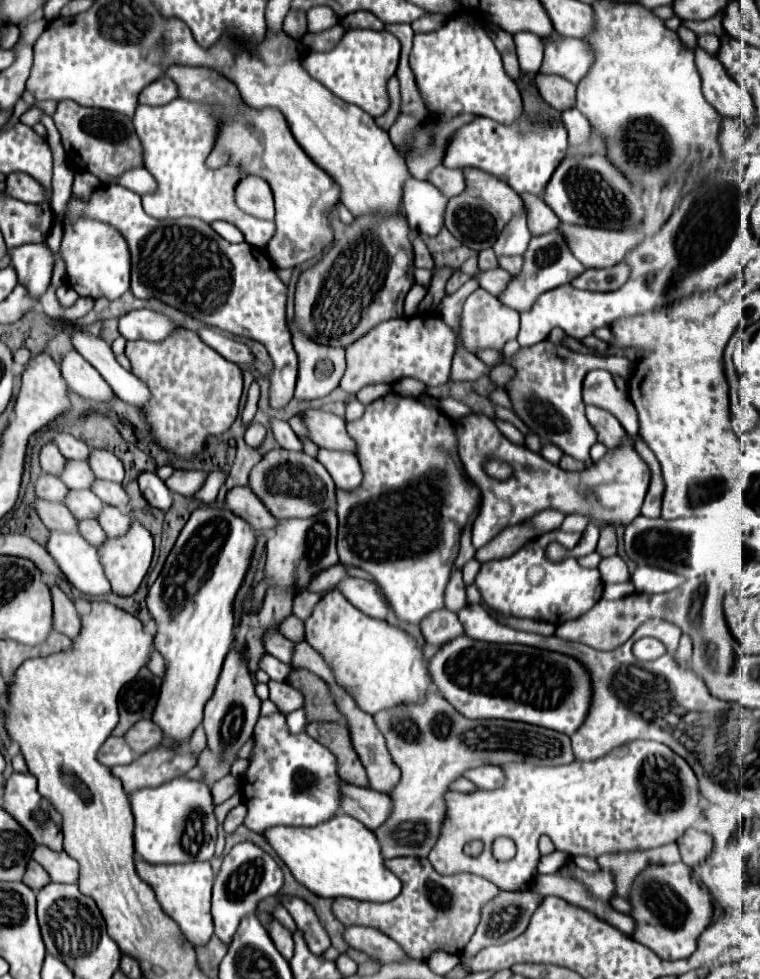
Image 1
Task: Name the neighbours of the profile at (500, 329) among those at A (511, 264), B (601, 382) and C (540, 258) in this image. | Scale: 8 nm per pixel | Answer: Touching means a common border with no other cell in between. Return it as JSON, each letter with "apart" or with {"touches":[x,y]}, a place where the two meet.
{"A":"apart","B":"apart","C":{"touches":[506,306]}}

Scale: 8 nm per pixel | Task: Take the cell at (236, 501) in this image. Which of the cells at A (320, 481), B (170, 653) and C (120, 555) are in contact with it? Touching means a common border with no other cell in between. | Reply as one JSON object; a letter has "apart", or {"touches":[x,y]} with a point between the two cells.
{"A":{"touches":[262,503]},"B":{"touches":[239,517]},"C":"apart"}

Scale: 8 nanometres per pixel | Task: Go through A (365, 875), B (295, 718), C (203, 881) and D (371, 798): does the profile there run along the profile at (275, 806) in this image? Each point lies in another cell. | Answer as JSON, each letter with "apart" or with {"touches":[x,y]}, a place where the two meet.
{"A":{"touches":[299,826]},"B":{"touches":[288,727]},"C":"apart","D":{"touches":[339,795]}}

